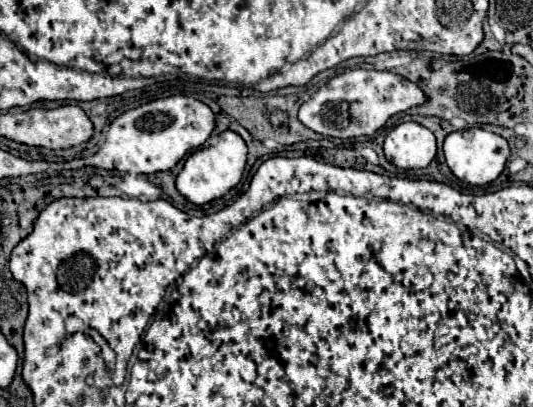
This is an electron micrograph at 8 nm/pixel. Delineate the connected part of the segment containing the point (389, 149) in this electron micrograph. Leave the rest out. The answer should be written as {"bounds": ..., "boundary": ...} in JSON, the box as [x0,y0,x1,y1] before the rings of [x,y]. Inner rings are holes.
{"bounds":[383,123,435,169],"boundary":[[[401,123],[385,137],[383,151],[399,169],[423,169],[435,159],[435,135],[419,123]]]}

